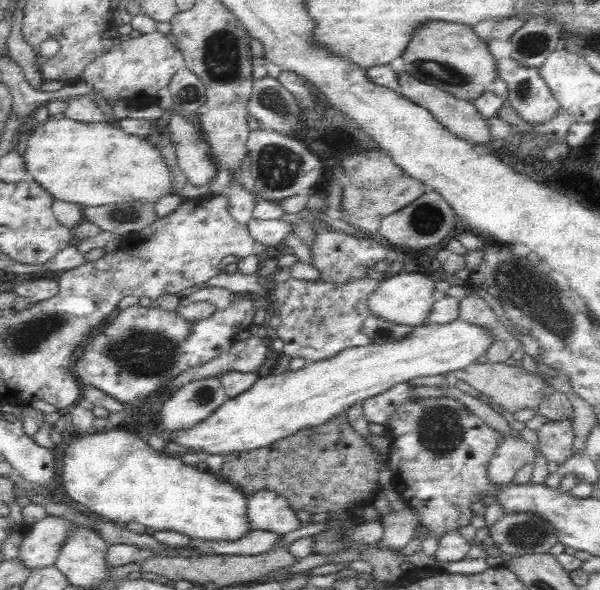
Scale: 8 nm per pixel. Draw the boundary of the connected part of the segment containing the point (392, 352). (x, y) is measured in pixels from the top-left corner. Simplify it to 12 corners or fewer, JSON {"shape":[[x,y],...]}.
{"shape":[[460,318],[259,377],[171,434],[208,455],[262,449],[367,398],[487,354]]}

